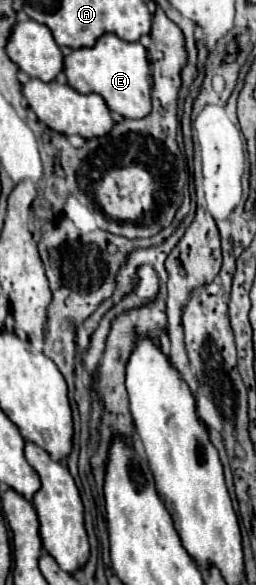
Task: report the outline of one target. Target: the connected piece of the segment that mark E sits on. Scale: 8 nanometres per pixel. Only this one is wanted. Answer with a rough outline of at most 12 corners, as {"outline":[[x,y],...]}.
{"outline":[[114,33],[64,59],[68,83],[114,113],[152,111],[150,61]]}

